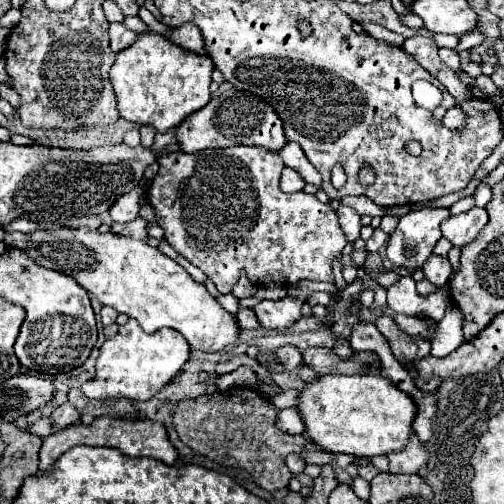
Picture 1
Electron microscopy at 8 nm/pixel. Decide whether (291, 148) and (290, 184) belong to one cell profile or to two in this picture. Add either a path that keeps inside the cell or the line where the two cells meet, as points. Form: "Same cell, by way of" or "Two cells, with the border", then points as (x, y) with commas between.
Two cells, with the border (287, 166), (294, 169), (294, 171), (297, 171), (303, 177), (306, 184)

